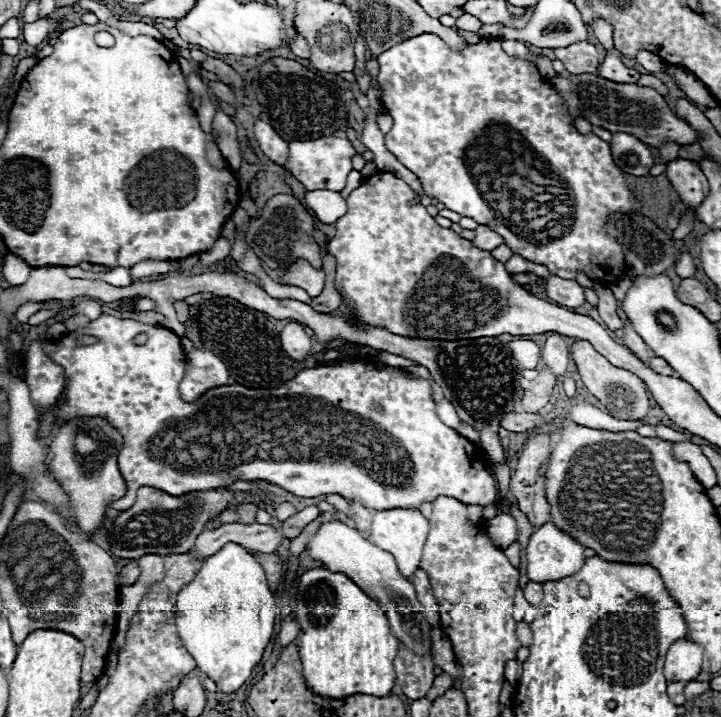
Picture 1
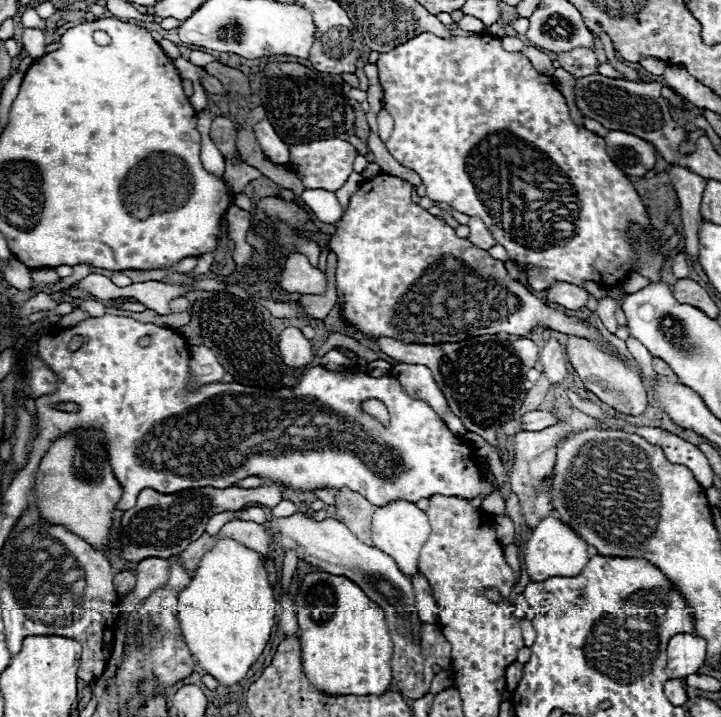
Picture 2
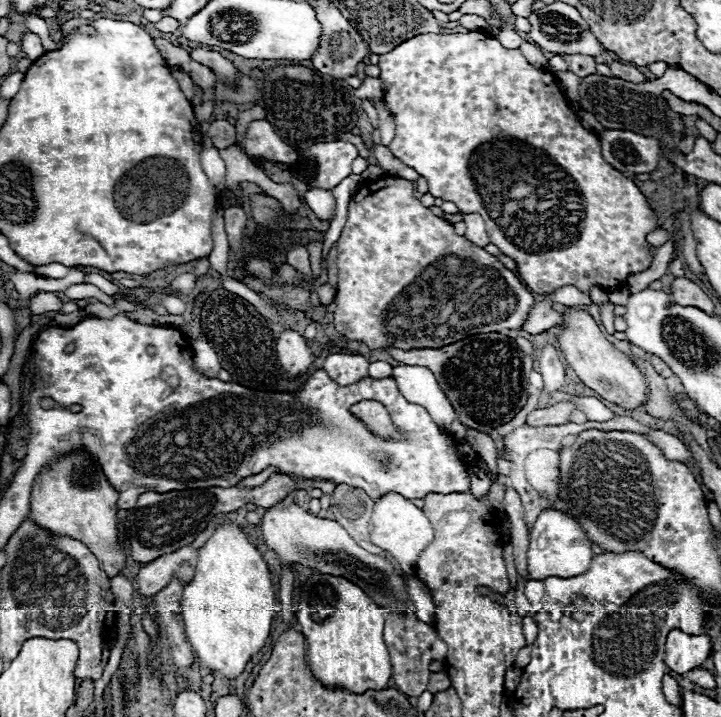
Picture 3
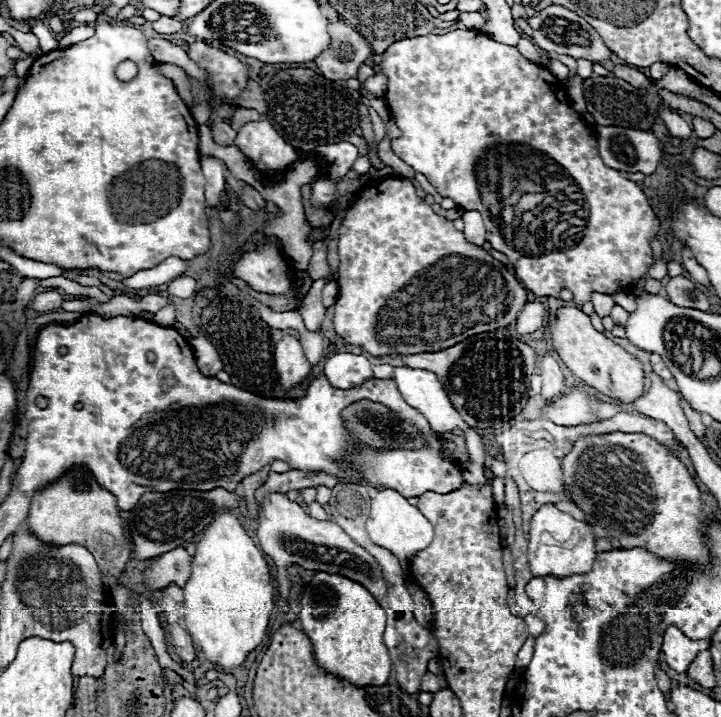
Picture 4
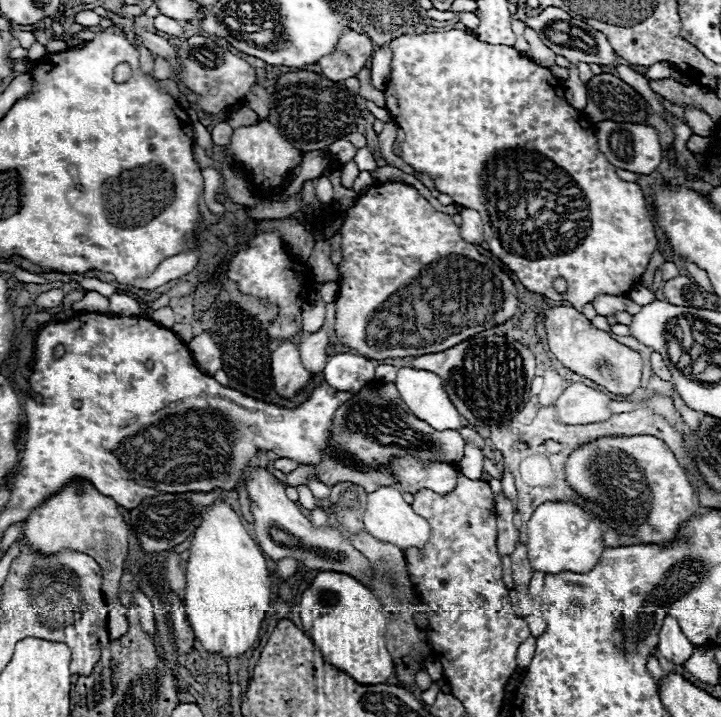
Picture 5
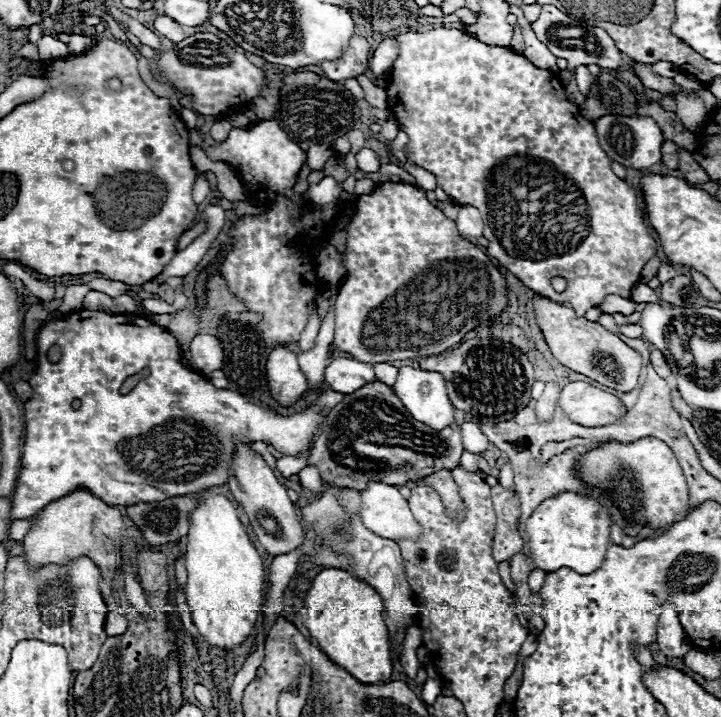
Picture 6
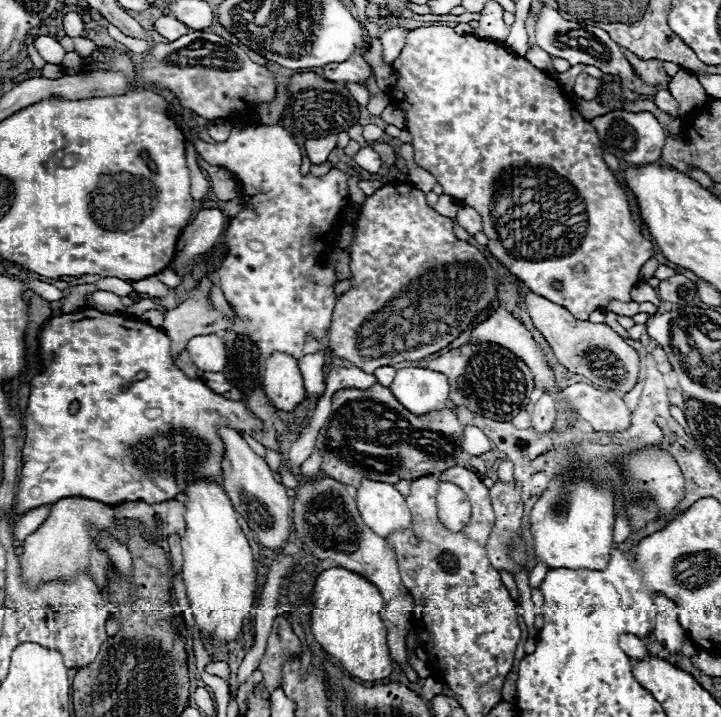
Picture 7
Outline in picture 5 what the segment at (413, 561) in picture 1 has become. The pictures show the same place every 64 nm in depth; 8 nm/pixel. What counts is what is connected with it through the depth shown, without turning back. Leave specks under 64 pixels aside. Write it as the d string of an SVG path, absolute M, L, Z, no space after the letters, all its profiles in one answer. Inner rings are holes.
M382 486L376 492L368 494L368 506L364 512L364 528L370 536L380 542L394 544L402 552L408 548L422 548L430 538L430 526L424 518L420 518L412 506L402 498L402 494L392 486Z

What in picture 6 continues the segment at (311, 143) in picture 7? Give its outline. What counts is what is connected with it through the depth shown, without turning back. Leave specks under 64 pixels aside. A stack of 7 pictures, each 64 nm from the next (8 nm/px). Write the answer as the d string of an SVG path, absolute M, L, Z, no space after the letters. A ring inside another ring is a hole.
M320 144L320 146L310 146L310 150L306 152L306 166L310 168L310 172L322 170L324 164L328 162L328 158L334 154L332 144Z

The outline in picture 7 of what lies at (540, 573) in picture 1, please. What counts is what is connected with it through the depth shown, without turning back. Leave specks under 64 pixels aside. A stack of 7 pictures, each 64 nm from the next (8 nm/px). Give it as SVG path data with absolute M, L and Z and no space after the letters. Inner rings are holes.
M588 478L578 482L552 482L548 486L530 514L534 552L542 564L548 568L604 570L614 548L614 498L610 488L610 480L596 486Z

